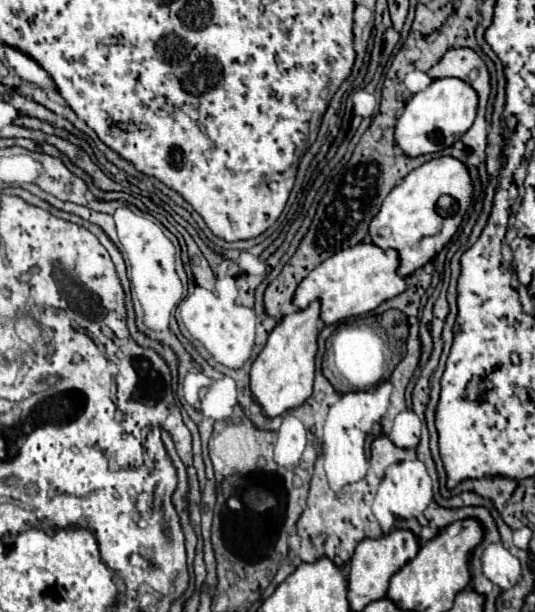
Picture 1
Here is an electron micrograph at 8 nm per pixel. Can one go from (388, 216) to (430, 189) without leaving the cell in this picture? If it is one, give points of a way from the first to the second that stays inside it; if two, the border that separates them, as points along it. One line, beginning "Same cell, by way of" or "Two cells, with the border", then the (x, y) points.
Same cell, by way of (407, 202)

